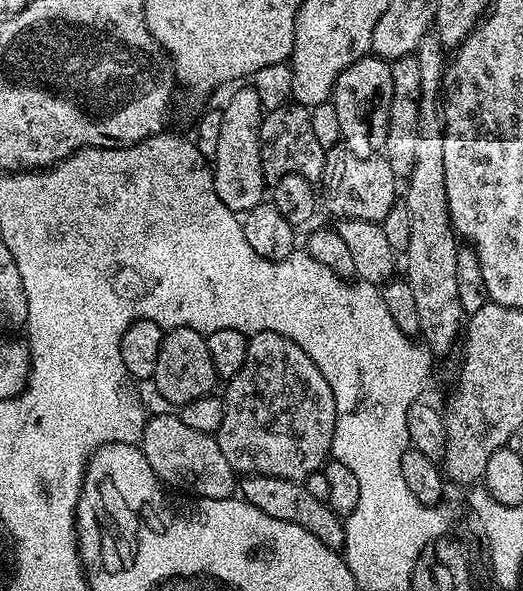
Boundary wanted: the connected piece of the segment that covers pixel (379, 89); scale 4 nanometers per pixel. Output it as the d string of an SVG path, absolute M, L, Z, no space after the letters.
M359 58L338 76L336 86L332 90L330 106L336 109L336 126L344 137L341 138L342 145L354 152L354 156L370 158L383 151L393 96L392 64L384 58Z

